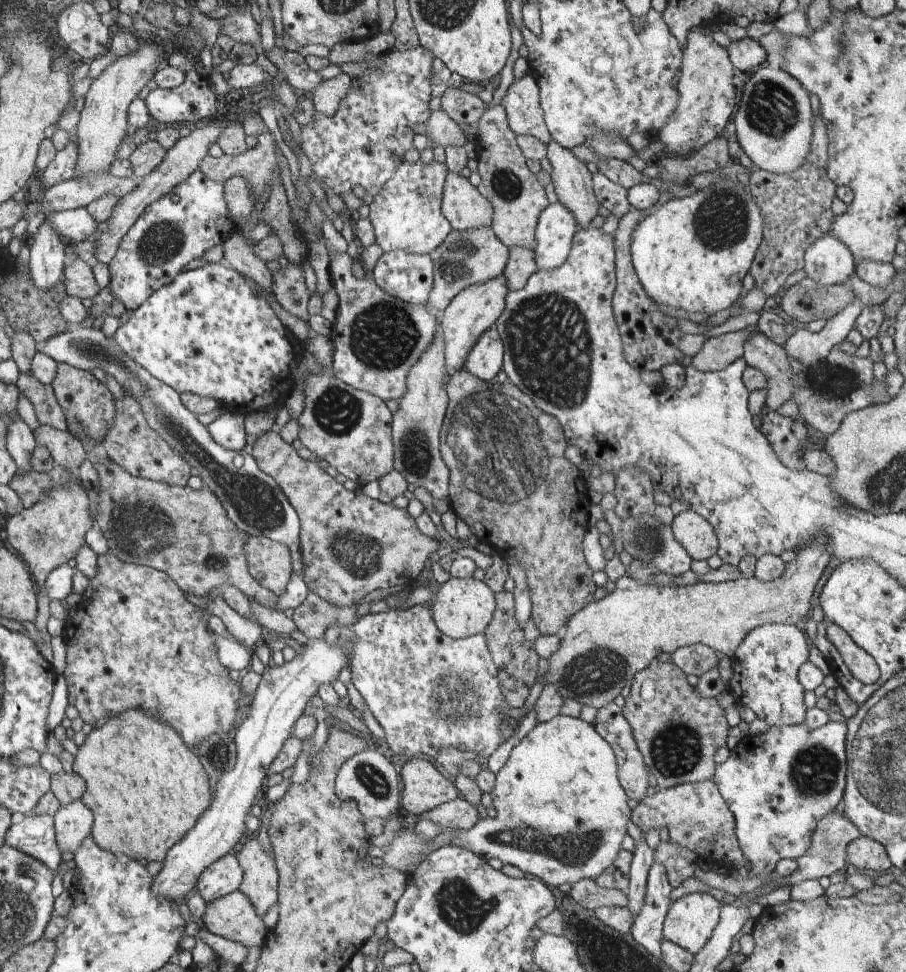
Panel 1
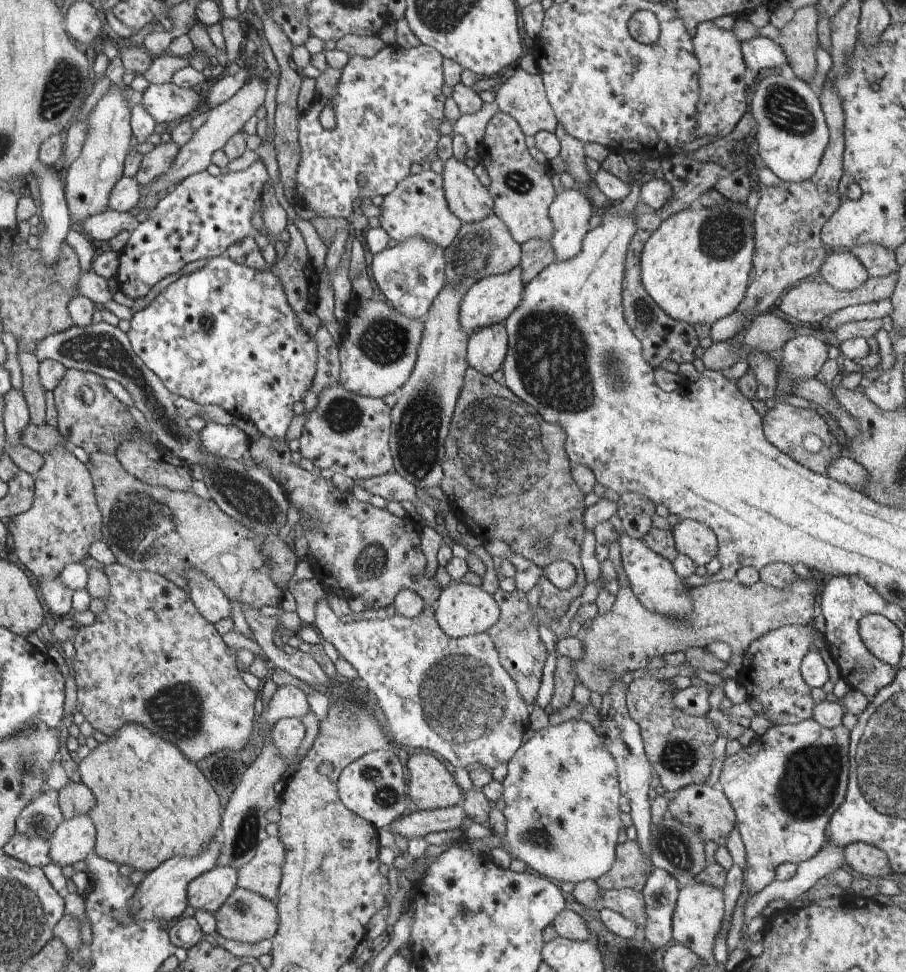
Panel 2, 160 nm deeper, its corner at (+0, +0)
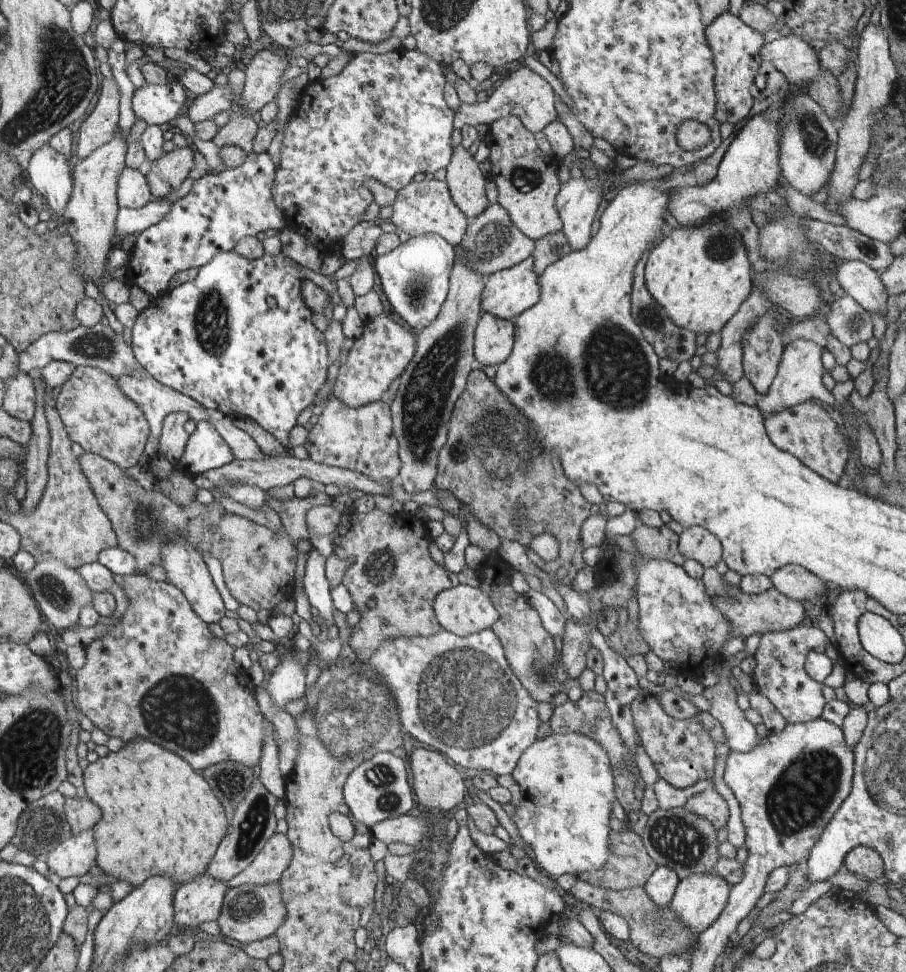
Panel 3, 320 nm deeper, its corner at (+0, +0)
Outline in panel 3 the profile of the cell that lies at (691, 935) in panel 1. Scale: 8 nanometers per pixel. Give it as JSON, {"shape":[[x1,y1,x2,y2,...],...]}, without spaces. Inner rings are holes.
{"shape":[[713,870,678,880,670,908,693,934,704,931,725,906,731,887]]}

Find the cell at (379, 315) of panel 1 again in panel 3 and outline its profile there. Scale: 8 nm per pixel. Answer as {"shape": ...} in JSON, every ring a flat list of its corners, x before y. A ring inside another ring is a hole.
{"shape":[[389,314,376,316,371,322,364,323,361,336,354,340,353,346,348,350,345,364,338,368,331,395,352,409,380,401,389,384,413,360,416,346,416,333,396,317]]}

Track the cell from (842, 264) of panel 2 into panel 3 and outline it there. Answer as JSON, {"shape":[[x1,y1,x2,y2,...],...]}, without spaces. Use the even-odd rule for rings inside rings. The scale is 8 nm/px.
{"shape":[[845,261,837,266,835,279,855,302,869,313,876,313,885,320,888,294,872,268,859,261]]}

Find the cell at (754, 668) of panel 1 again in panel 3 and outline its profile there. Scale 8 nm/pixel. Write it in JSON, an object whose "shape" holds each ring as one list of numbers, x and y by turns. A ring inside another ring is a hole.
{"shape":[[804,621,793,628,763,633,754,652,756,666,751,676,757,691,777,709,786,723,806,723,820,716,825,704,822,683,807,676,804,669,806,654,828,643,815,623]]}

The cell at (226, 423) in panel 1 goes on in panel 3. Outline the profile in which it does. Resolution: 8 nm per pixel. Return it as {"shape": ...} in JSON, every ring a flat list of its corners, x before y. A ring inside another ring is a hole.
{"shape":[[205,419,197,421,194,431,182,443,176,466,199,477,202,472,219,468,235,458,215,427]]}

